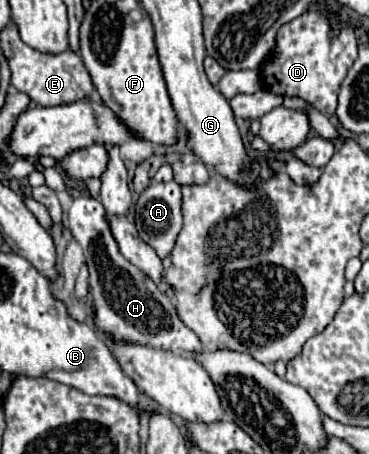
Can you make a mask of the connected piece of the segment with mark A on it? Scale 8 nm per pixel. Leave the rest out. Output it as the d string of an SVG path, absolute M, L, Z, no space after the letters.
M174 181L168 183L152 183L146 191L142 191L138 203L136 203L136 227L138 235L146 245L150 245L160 259L168 257L174 241L182 229L182 213L180 213L180 185Z

